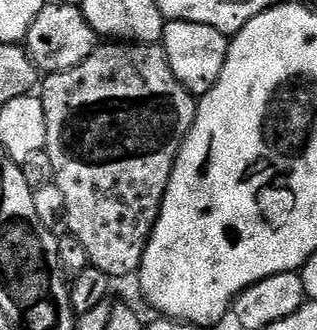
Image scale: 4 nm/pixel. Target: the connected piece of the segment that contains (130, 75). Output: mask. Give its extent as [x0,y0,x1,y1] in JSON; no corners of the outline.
[39,42,198,278]

